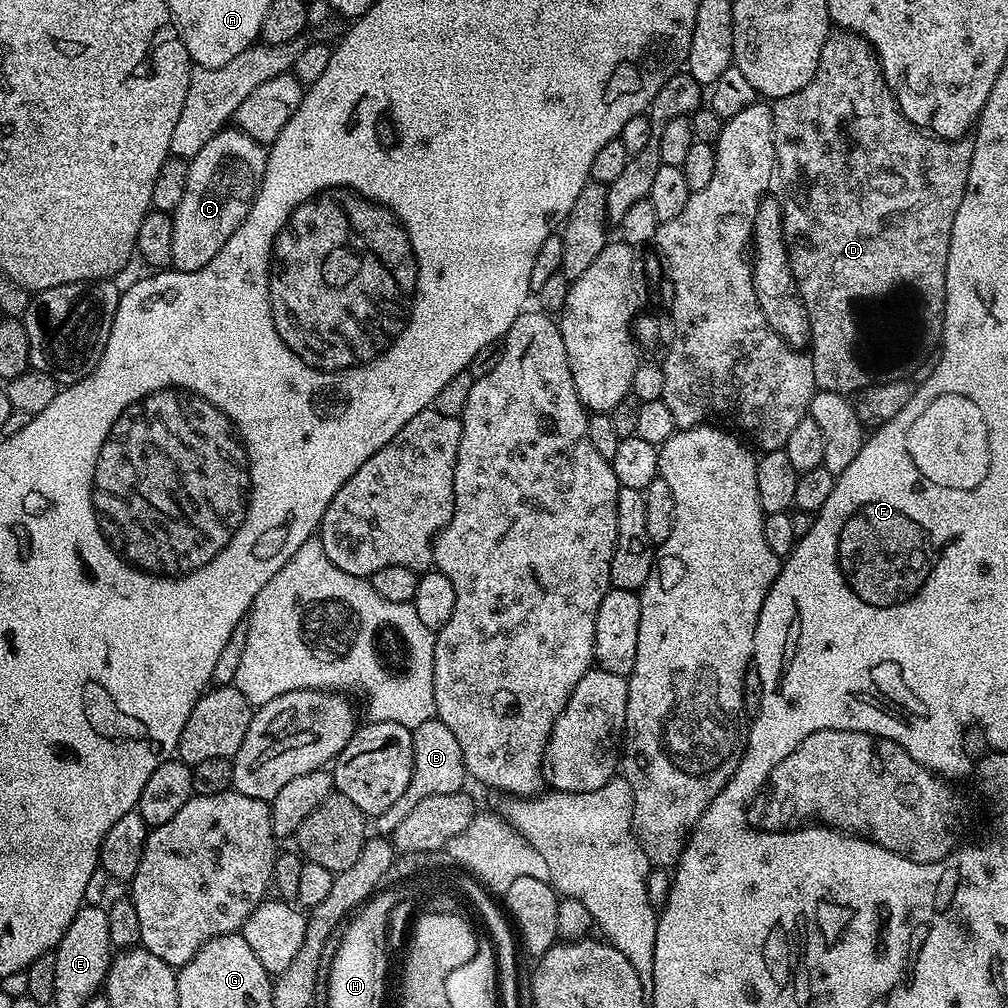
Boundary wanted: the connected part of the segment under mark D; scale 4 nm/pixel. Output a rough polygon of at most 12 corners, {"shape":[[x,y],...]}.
{"shape":[[836,30],[771,105],[821,392],[944,338],[973,141]]}

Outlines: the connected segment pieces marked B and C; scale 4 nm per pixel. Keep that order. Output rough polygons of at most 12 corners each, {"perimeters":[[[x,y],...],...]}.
{"perimeters":[[[446,722],[412,728],[414,766],[402,798],[371,817],[391,837],[430,794],[465,787],[462,746]],[[225,127],[188,161],[171,267],[193,272],[238,230],[265,145]]]}

